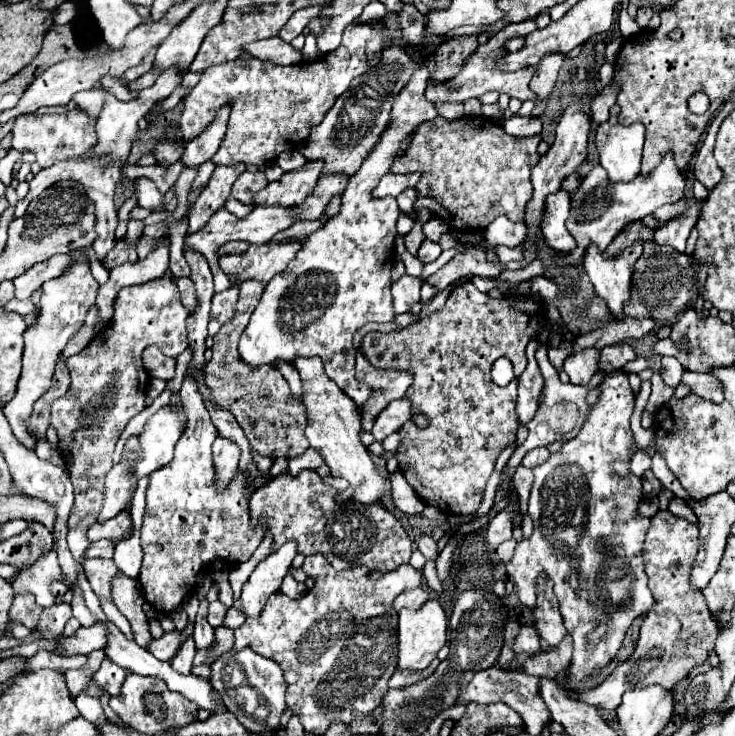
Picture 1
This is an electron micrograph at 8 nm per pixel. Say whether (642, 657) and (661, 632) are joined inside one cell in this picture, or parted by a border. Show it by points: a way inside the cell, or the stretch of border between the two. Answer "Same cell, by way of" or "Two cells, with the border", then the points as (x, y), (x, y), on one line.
Same cell, by way of (642, 656)

